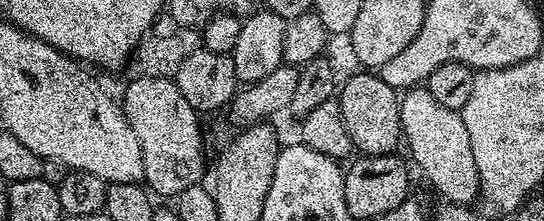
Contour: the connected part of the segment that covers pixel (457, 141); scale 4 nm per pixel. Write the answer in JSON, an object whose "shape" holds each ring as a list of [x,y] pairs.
{"shape":[[[427,86],[409,87],[400,95],[400,112],[402,113],[402,139],[408,143],[408,151],[412,154],[411,162],[432,182],[432,187],[441,195],[441,200],[449,203],[475,204],[482,191],[480,170],[474,161],[474,149],[470,149],[470,133],[466,133],[466,121],[461,112],[446,109],[428,92]]]}

